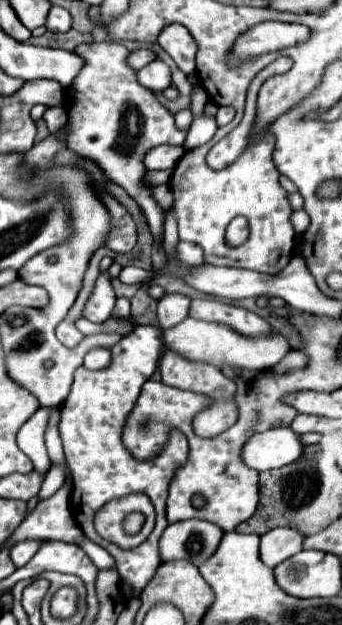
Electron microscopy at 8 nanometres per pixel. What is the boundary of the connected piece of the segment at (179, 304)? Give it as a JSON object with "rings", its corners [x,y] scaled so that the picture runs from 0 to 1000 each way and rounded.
{"rings":[[[520,467],[485,470],[485,474],[497,474],[497,477],[462,480],[462,512],[468,512],[474,525],[515,522],[520,515],[532,515],[550,506],[550,493],[556,493],[556,483],[561,483],[556,474],[520,470]]]}

